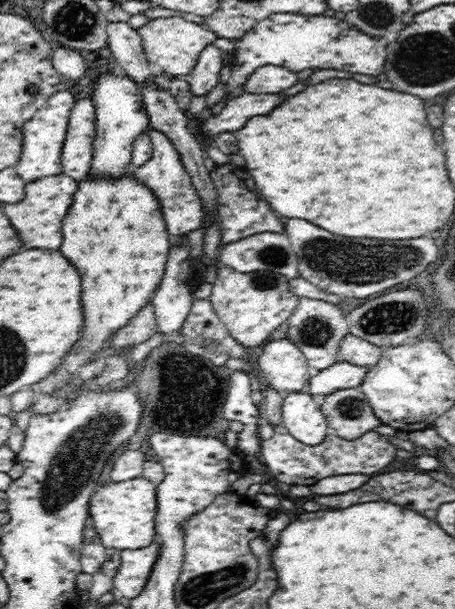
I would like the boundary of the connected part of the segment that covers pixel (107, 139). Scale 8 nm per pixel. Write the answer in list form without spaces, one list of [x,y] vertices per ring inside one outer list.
[[[106,71],[98,75],[92,85],[89,98],[94,101],[96,115],[96,136],[93,144],[93,157],[89,174],[100,176],[122,176],[132,169],[132,149],[137,136],[149,129],[150,117],[143,105],[141,87],[125,72]]]

